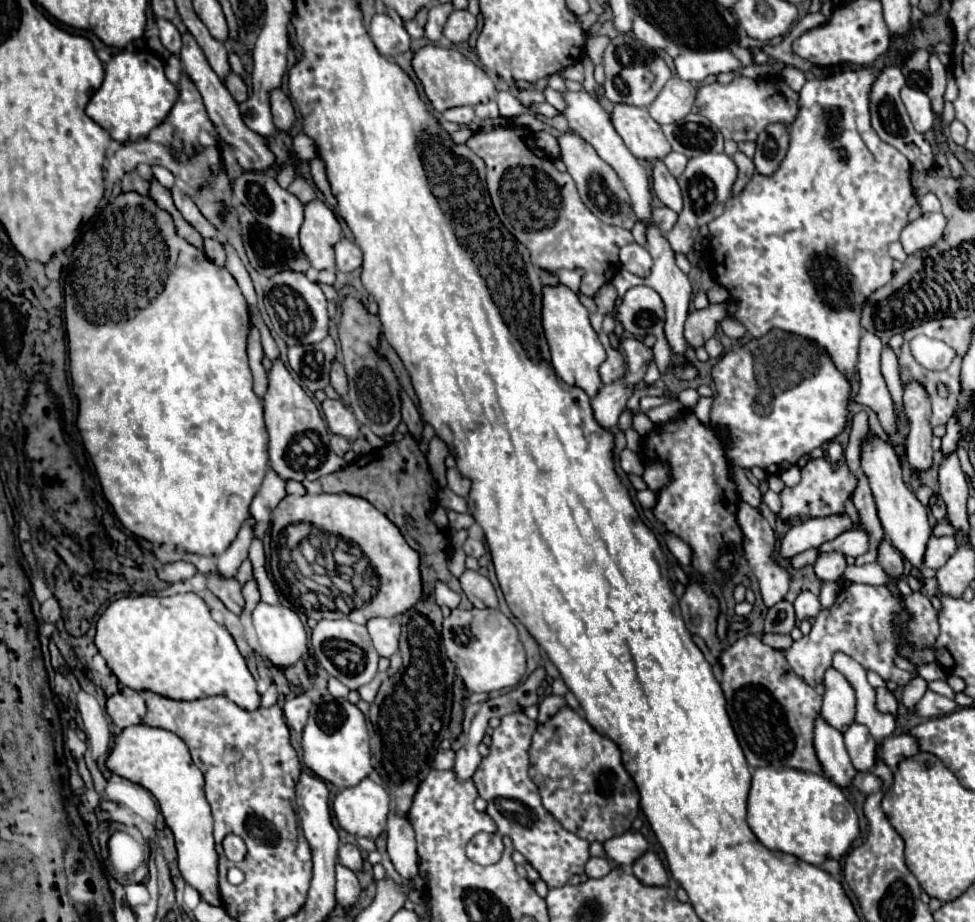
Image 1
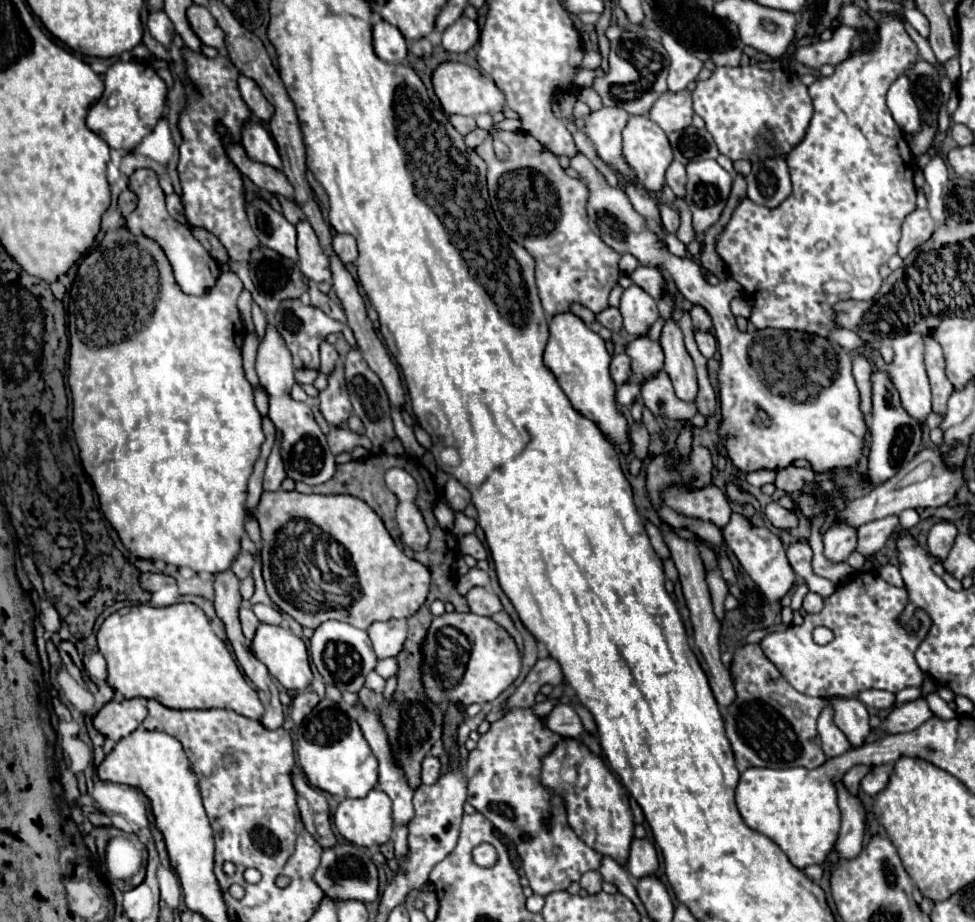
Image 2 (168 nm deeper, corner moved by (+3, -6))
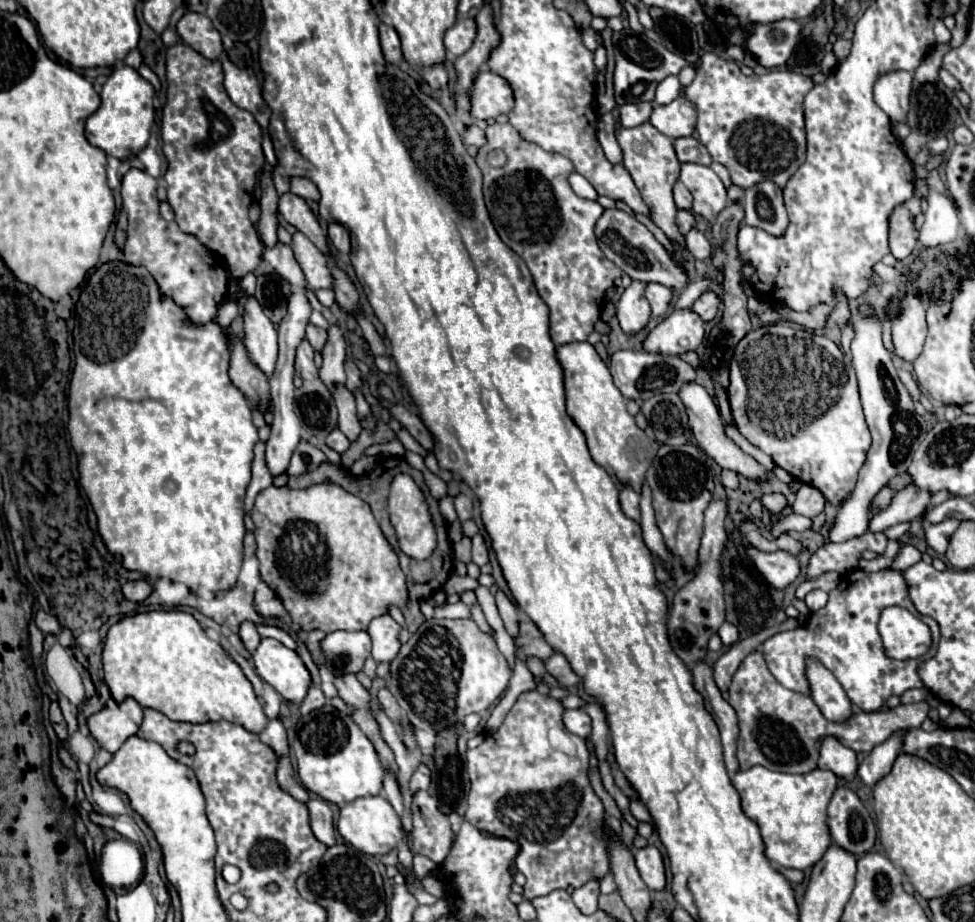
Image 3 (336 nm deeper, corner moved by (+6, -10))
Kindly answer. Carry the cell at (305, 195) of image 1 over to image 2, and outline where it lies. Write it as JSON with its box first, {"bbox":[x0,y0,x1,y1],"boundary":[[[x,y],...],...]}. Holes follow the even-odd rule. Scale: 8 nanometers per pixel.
{"bbox":[277,195,304,224],"boundary":[[[277,195],[278,200],[280,200],[280,206],[282,206],[282,214],[284,214],[284,218],[290,222],[290,224],[298,224],[300,220],[304,220],[304,212],[294,204],[294,202],[290,202],[290,200],[286,200],[283,196]]]}

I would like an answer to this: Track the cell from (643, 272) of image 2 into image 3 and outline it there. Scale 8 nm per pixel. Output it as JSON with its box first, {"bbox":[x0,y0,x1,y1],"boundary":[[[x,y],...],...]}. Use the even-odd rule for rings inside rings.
{"bbox":[645,282,673,318],"boundary":[[[649,282],[645,284],[645,298],[649,300],[651,304],[651,314],[653,318],[659,318],[659,316],[665,316],[669,306],[671,306],[671,298],[673,298],[673,292],[667,288],[667,286],[661,286],[661,284],[655,284],[655,282]]]}

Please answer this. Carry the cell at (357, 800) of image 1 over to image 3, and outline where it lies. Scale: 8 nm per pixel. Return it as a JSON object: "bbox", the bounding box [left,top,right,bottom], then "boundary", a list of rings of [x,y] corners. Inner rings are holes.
{"bbox":[337,796,403,856],"boundary":[[[369,796],[369,798],[357,798],[353,802],[347,802],[341,808],[339,814],[339,822],[337,822],[337,830],[339,834],[345,838],[345,842],[349,842],[353,848],[357,848],[363,854],[369,856],[381,856],[387,854],[389,850],[393,850],[401,838],[403,838],[403,828],[401,828],[401,820],[395,814],[393,806],[381,798],[381,796]]]}

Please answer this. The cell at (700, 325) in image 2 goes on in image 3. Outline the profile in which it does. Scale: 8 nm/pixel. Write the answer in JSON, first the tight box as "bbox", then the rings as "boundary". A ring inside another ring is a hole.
{"bbox":[691,292,719,322],"boundary":[[[707,292],[707,294],[701,294],[701,296],[695,300],[695,304],[693,304],[691,310],[693,310],[695,314],[699,314],[699,318],[701,318],[703,322],[709,322],[709,320],[713,320],[715,314],[717,314],[717,304],[719,304],[717,296],[715,296],[713,292]]]}

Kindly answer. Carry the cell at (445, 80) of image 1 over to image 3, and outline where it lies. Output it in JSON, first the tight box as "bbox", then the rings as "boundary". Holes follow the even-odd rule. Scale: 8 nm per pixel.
{"bbox":[471,70,513,120],"boundary":[[[481,70],[471,86],[471,118],[489,120],[499,114],[507,114],[513,108],[513,90],[505,78]]]}

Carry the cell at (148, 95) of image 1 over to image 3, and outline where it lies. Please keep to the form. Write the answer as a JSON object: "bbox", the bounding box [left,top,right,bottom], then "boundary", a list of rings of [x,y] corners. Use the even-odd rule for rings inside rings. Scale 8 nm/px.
{"bbox":[85,66,153,160],"boundary":[[[121,66],[115,68],[101,90],[101,106],[87,118],[85,136],[89,144],[105,150],[107,154],[123,160],[131,158],[147,146],[153,126],[153,86],[139,76],[135,68]]]}

